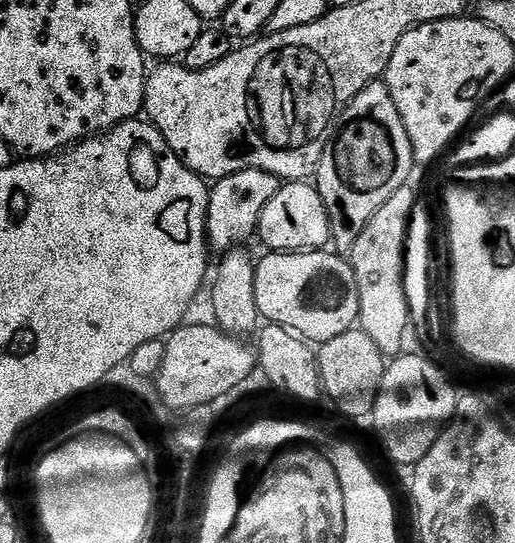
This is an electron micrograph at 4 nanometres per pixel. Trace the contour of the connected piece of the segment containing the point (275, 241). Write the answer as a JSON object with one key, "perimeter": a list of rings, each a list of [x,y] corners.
{"perimeter":[[[291,181],[282,184],[280,191],[263,207],[257,224],[256,236],[269,251],[321,251],[330,244],[327,207],[316,184]]]}

